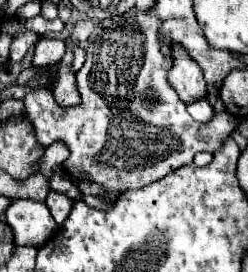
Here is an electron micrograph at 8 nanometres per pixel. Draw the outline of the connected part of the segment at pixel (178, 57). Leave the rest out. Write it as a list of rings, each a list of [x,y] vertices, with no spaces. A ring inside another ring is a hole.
[[[172,45],[170,57],[172,57],[172,67],[168,71],[168,81],[176,89],[178,97],[184,103],[194,101],[196,97],[204,97],[206,83],[202,71],[198,69],[198,63],[190,57],[190,53],[186,53],[182,45]]]

